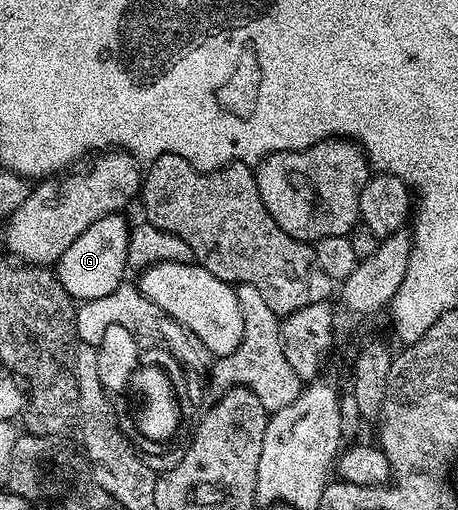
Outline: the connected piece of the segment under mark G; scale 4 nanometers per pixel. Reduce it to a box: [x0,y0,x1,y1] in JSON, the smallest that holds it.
[56,213,131,301]

